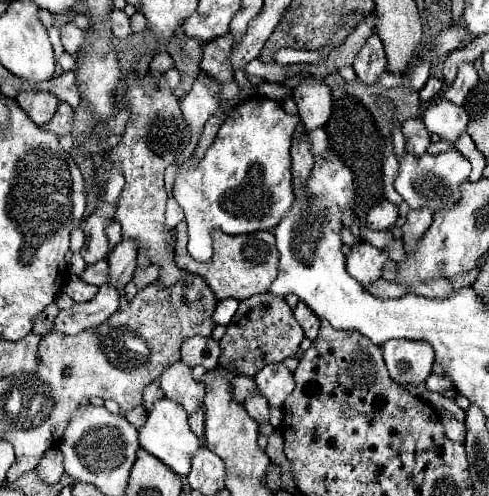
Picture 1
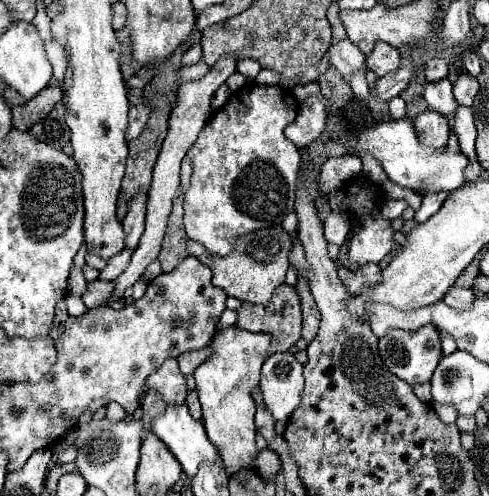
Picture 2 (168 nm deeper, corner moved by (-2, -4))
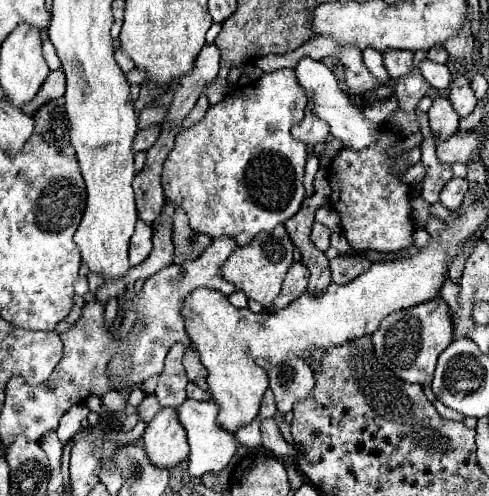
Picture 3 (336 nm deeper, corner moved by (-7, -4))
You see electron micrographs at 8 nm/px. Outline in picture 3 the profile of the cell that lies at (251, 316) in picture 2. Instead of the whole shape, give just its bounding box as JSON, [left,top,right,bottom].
[264,262,308,314]

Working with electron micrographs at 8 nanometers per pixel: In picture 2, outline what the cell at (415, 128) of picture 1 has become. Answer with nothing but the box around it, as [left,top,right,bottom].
[413,110,451,150]

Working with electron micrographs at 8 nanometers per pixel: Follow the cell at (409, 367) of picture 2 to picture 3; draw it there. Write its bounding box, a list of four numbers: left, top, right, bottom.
[372,298,454,386]

